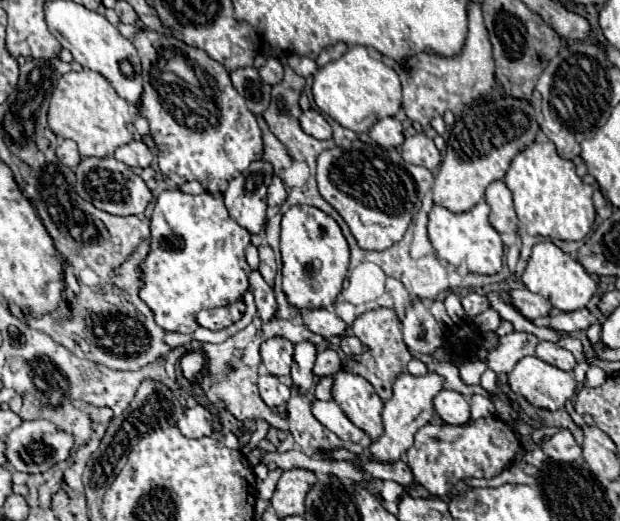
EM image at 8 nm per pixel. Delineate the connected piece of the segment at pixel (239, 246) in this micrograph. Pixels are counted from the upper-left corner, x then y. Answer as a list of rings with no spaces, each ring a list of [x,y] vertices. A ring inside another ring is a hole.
[[[164,191],[152,213],[152,251],[142,265],[144,287],[140,291],[142,301],[154,311],[156,323],[164,331],[194,333],[198,329],[196,313],[202,309],[214,309],[238,301],[248,291],[250,267],[246,263],[244,249],[250,243],[250,233],[230,219],[224,199],[220,193],[202,193],[188,195],[182,191]]]

